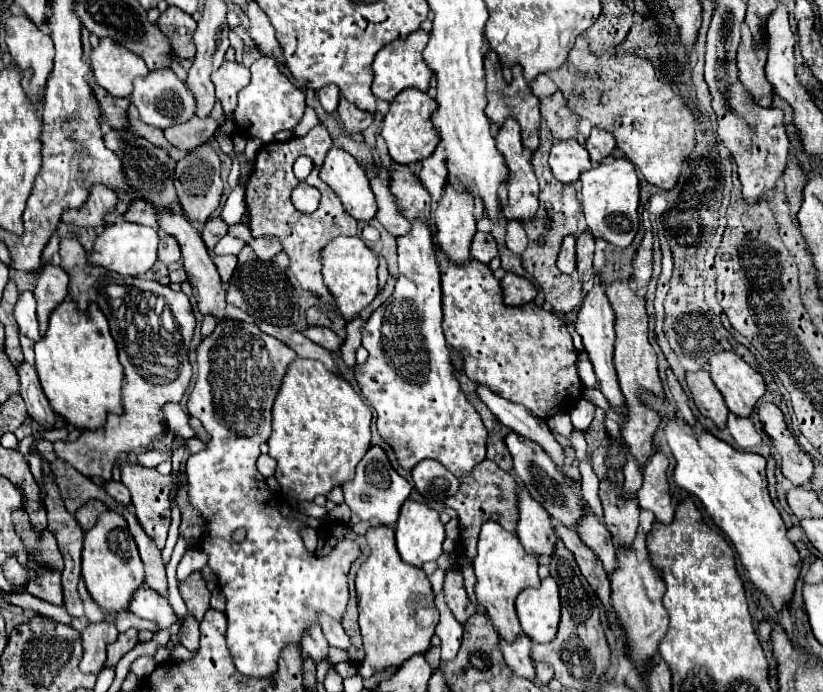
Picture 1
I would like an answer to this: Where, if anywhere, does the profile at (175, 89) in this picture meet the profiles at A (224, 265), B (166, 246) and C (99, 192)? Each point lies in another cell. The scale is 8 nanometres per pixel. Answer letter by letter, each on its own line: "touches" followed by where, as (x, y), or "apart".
A: apart
B: apart
C: apart

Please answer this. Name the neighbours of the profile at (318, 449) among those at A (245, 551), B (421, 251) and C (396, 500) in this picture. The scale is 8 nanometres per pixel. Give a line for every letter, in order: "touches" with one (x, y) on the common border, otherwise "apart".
A: touches (275, 397)
B: touches (365, 401)
C: touches (356, 466)

